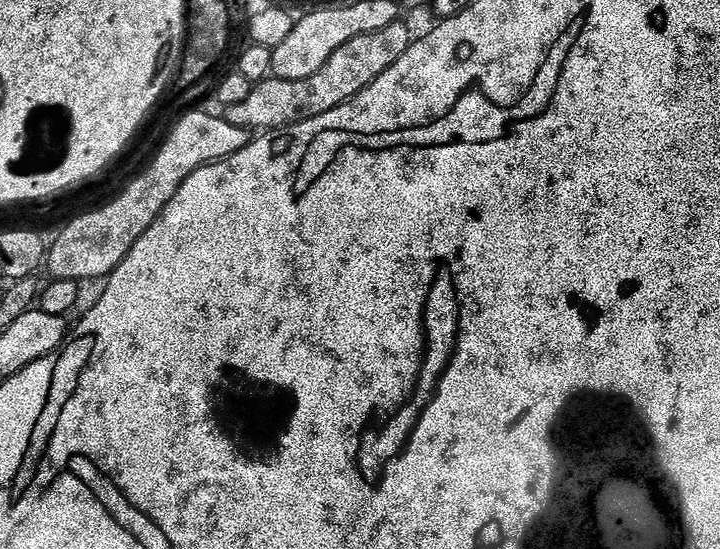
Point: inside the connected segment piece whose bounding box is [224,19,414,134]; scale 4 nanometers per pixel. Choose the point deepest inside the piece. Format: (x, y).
(274, 104)

